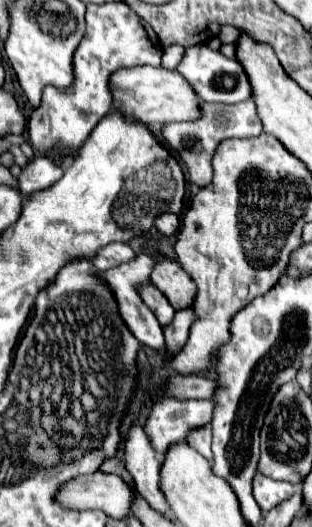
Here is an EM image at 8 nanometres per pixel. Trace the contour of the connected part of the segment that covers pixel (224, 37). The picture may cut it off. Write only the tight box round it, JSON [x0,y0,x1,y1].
[218,25,239,44]

